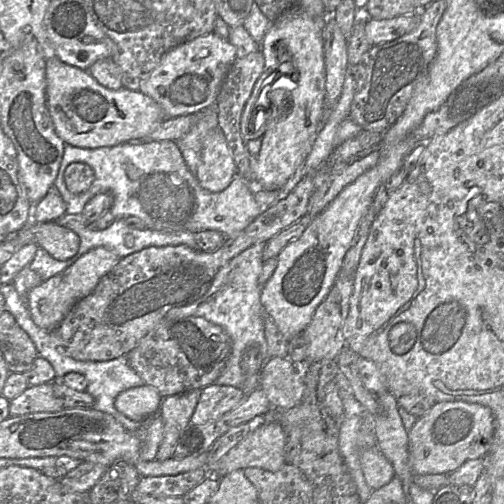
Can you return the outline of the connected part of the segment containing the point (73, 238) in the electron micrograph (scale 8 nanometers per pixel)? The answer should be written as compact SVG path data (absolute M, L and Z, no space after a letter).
M27 222L25 227L29 227L29 230L34 234L38 247L46 250L57 260L67 260L73 257L79 249L79 237L73 231L59 226L56 222Z

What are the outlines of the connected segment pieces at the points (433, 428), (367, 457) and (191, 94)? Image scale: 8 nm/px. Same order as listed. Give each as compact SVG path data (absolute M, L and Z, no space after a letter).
M443 401L436 403L424 415L417 417L408 431L408 453L413 475L449 474L466 461L484 457L492 443L494 417L487 407L464 401Z
M372 447L360 454L361 469L367 484L374 490L388 484L395 476L391 462L380 449Z
M215 33L206 34L166 52L156 67L140 82L138 90L156 101L166 118L192 115L208 107L215 107L223 80L237 57L237 48L227 38Z

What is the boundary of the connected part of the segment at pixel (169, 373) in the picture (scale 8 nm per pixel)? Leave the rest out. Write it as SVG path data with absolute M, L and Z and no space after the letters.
M186 317L163 320L126 357L144 385L152 386L165 398L213 384L224 370L231 350L232 340L221 326L200 317Z

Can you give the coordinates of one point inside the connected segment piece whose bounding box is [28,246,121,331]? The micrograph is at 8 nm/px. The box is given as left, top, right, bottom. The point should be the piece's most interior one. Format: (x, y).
(48, 303)

